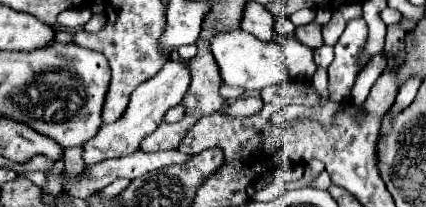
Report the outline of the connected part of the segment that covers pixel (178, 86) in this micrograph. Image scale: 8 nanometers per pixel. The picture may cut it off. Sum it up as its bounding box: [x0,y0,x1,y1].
[82,61,190,161]

